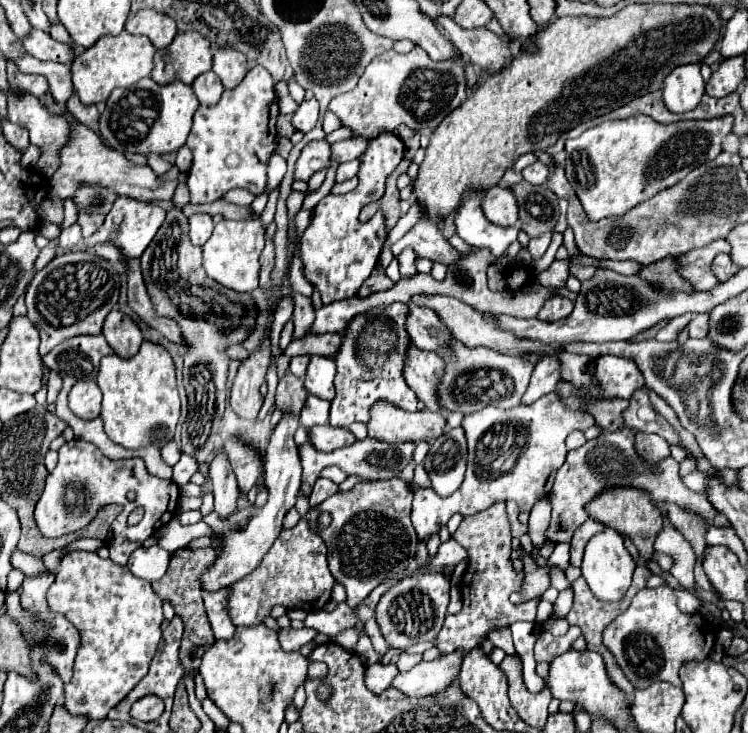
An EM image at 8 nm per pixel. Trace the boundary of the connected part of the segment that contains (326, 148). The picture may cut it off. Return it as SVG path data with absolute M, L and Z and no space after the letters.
M325 140L309 142L309 144L301 150L301 156L299 156L297 164L295 164L293 178L295 178L295 180L309 180L317 170L327 168L329 156L331 156L331 146L329 146Z

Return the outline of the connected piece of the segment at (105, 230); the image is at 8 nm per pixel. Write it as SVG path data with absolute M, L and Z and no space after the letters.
M119 196L115 200L111 212L107 214L103 226L93 236L89 236L89 238L83 240L83 248L91 248L93 244L107 242L109 236L113 232L117 232L117 246L123 250L123 254L129 256L129 258L139 258L141 252L149 246L149 242L157 234L157 230L163 224L163 220L165 220L165 210L161 206L157 206L157 204L145 204L145 202L139 202L139 200L133 200L133 198Z

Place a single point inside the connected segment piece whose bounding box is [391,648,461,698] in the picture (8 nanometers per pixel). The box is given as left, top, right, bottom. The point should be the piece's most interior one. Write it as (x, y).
(427, 678)

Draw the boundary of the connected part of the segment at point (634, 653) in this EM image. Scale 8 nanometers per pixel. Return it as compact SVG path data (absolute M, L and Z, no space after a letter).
M663 584L659 588L643 588L631 602L631 606L623 612L623 616L617 616L603 632L603 644L611 650L611 654L615 656L615 662L619 664L619 668L623 670L623 674L627 676L627 680L635 686L635 690L643 690L649 688L655 682L669 682L673 686L681 686L679 680L679 668L683 662L689 660L705 660L709 656L709 652L715 646L715 634L711 630L711 626L707 624L707 620L701 614L685 614L677 608L677 598L675 592Z

